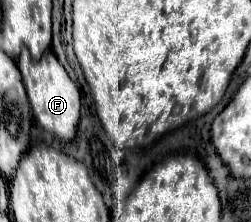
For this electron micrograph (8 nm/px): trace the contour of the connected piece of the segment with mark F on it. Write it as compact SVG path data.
M22 48L18 58L18 68L22 72L22 82L26 86L28 102L38 126L50 132L58 142L72 142L76 138L76 126L80 118L80 94L76 84L70 80L64 66L56 60L56 56L48 50L42 54L40 60L32 60L30 52Z

